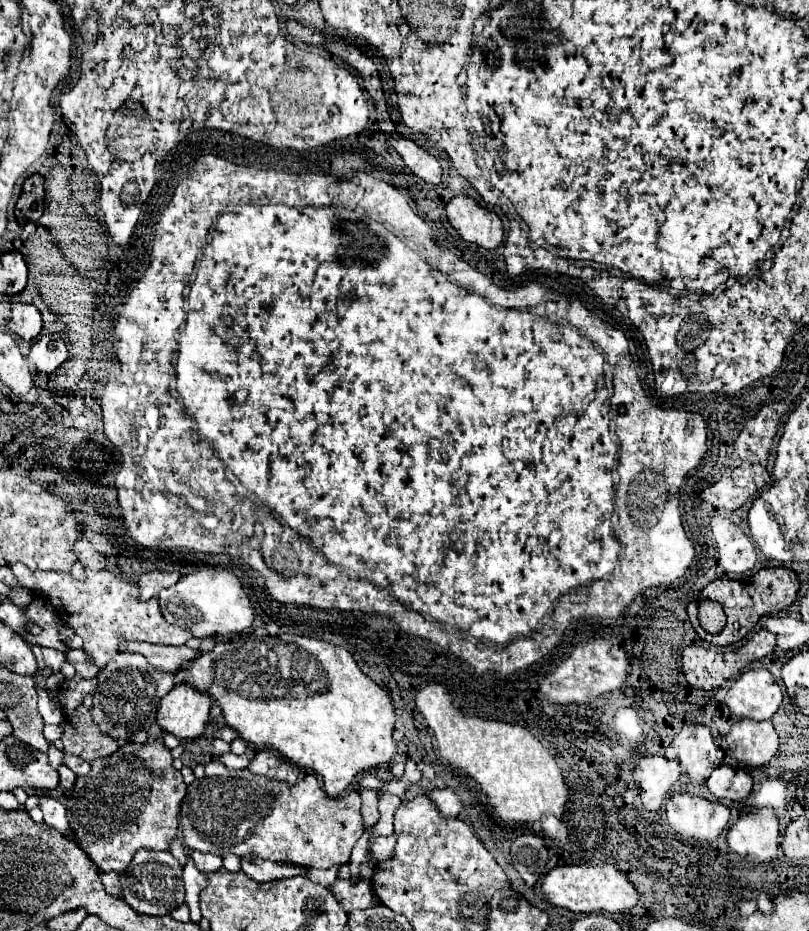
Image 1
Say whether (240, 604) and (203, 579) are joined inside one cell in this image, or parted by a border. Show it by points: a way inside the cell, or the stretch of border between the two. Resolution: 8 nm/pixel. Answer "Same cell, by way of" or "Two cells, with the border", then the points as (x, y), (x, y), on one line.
Same cell, by way of (233, 607)

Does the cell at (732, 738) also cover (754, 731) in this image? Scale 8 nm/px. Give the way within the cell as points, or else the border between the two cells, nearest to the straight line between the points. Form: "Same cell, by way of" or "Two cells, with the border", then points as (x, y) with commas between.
Same cell, by way of (743, 733)

